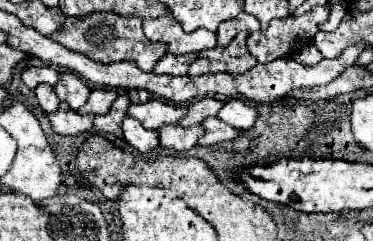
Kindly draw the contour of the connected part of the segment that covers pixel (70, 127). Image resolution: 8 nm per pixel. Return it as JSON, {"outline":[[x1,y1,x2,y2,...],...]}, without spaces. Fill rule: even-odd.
{"outline":[[61,101,55,113,47,113,47,117,57,135,79,135,93,129,93,115,79,115,77,111,69,109,65,101]]}

